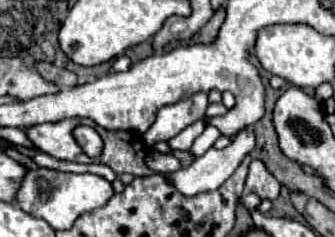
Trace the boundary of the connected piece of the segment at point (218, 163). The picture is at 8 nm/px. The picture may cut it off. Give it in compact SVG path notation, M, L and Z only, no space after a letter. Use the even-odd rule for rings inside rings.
M242 128L230 142L230 146L222 148L222 150L216 150L216 148L210 148L206 154L194 158L194 162L190 166L184 166L176 172L166 172L164 178L170 180L176 190L182 194L182 196L198 196L202 192L212 192L216 190L218 186L222 186L222 182L226 182L226 178L230 178L230 174L234 174L234 170L238 168L238 164L242 162L242 158L246 154L250 154L256 146L256 136L250 128Z

